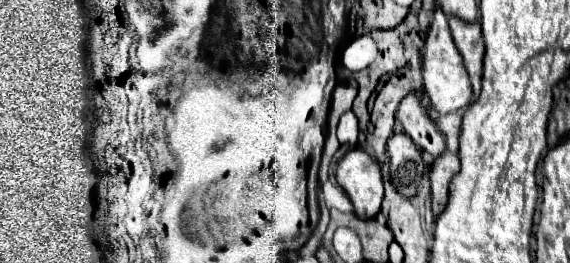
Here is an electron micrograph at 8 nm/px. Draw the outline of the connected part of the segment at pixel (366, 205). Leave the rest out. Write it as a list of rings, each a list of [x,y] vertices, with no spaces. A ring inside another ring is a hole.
[[[362,148],[350,150],[338,164],[336,180],[348,194],[358,218],[368,220],[380,212],[384,186],[378,162]]]

